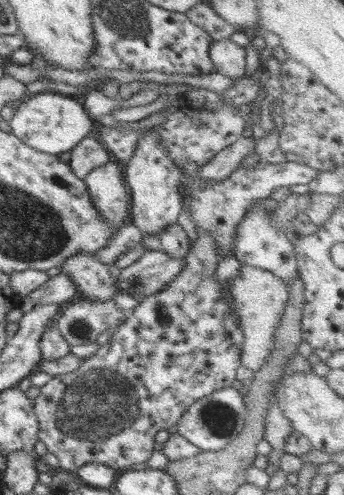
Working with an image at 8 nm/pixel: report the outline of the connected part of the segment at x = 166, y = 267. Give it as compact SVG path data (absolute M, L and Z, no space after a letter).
M147 250L135 263L121 269L118 291L142 299L163 291L184 269L185 259L173 259L163 251Z

